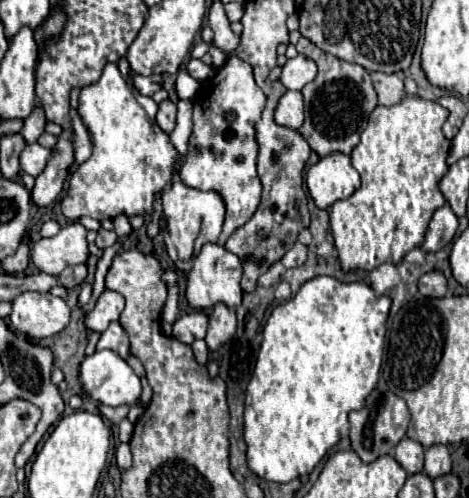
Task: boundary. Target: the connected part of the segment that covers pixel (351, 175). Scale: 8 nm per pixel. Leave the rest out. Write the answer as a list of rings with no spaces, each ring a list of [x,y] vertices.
[[[333,152],[307,170],[309,194],[317,208],[323,210],[341,198],[349,198],[359,186],[359,174],[351,166],[351,158],[343,152]]]

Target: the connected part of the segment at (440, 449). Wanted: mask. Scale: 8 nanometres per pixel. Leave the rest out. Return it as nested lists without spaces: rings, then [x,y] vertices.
[[[431,446],[425,450],[425,474],[435,480],[451,472],[451,456],[445,446]]]

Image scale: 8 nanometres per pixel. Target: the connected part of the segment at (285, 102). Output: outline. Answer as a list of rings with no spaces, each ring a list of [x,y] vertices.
[[[287,90],[275,110],[275,122],[289,128],[299,128],[303,124],[303,96],[301,92]]]

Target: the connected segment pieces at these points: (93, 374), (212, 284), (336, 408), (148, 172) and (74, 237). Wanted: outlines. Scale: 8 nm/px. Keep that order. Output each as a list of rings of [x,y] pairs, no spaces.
[[[97,350],[81,362],[83,390],[107,406],[135,404],[141,396],[141,380],[117,352]]]
[[[205,244],[187,276],[187,290],[185,290],[187,302],[199,310],[213,308],[217,302],[225,302],[229,308],[237,308],[241,306],[241,296],[243,296],[241,276],[243,276],[241,260],[233,252],[225,250],[219,244]]]
[[[315,276],[315,278],[307,280],[291,300],[279,304],[271,312],[271,316],[269,316],[265,328],[263,328],[263,344],[261,344],[257,366],[255,366],[255,372],[253,372],[253,378],[247,386],[247,396],[245,396],[243,437],[245,444],[247,444],[247,464],[249,464],[249,470],[253,474],[257,474],[261,480],[267,480],[267,482],[291,482],[295,478],[309,476],[313,472],[313,468],[321,462],[321,458],[343,436],[349,434],[347,414],[365,404],[365,398],[377,386],[377,380],[379,380],[379,368],[381,368],[382,356],[386,348],[385,332],[387,332],[389,308],[391,308],[391,300],[387,296],[375,296],[375,292],[369,284],[359,284],[359,282],[341,284],[331,276]]]
[[[107,64],[99,82],[81,88],[79,114],[93,132],[95,144],[91,158],[71,174],[69,188],[61,200],[63,216],[69,220],[81,216],[113,220],[121,214],[151,216],[153,200],[173,182],[181,166],[177,164],[177,148],[173,148],[169,134],[161,132],[155,120],[157,102],[141,96],[115,64]]]
[[[71,222],[63,226],[57,236],[41,238],[31,250],[33,264],[51,276],[59,276],[67,266],[85,264],[89,258],[85,234],[87,230],[81,224]]]

